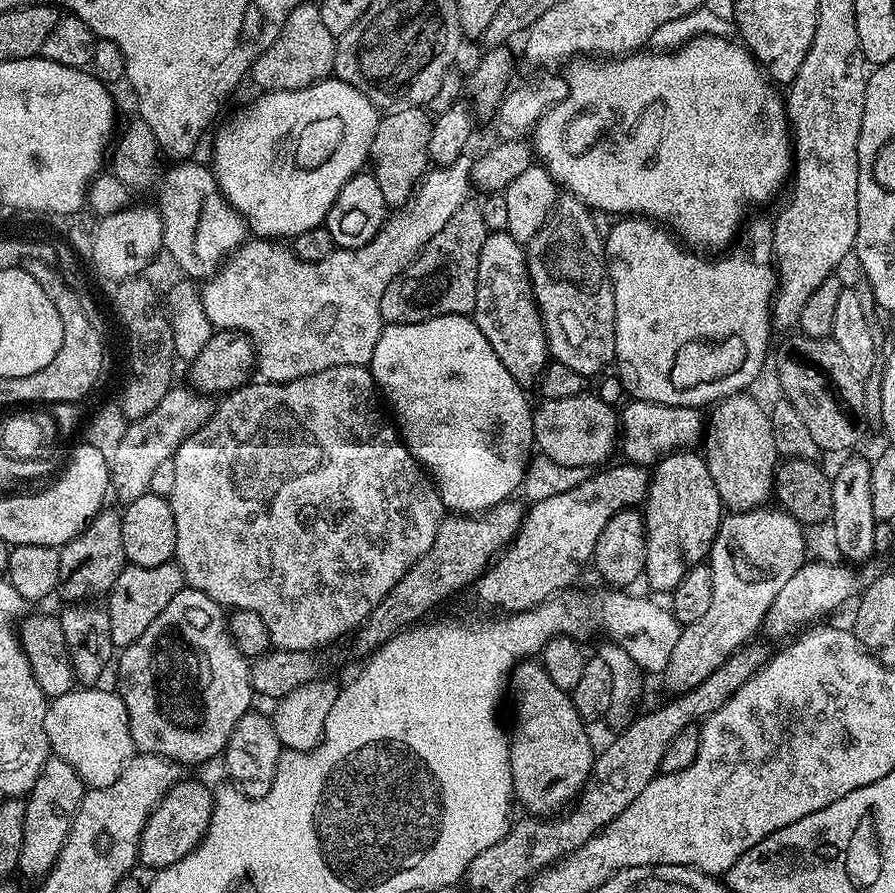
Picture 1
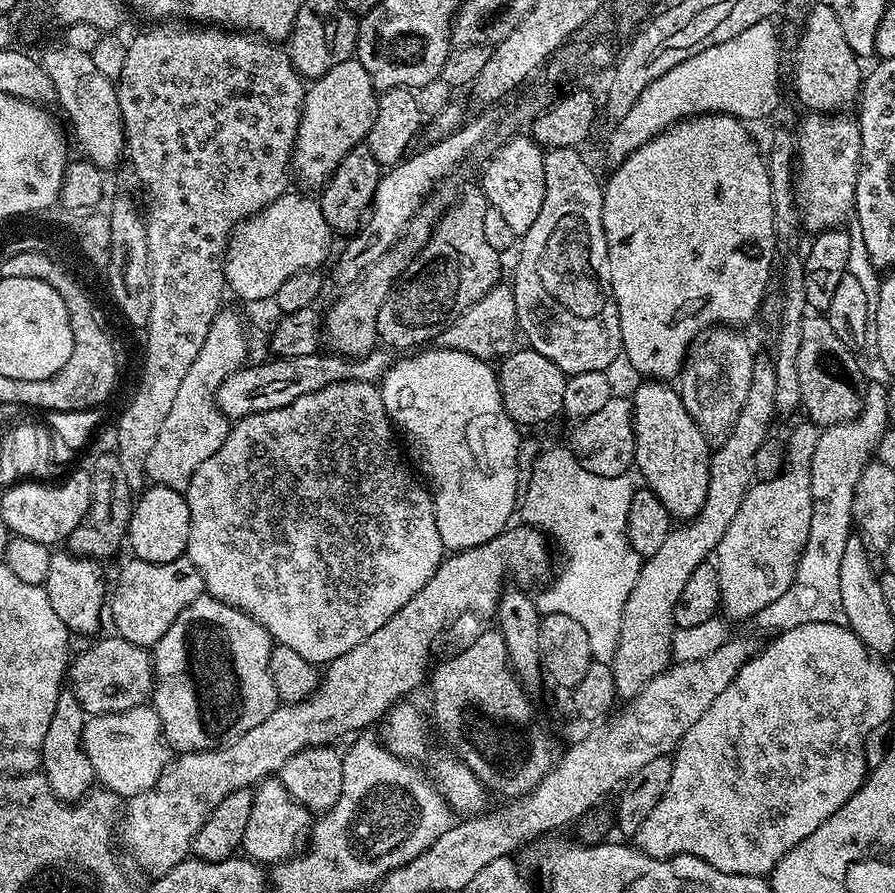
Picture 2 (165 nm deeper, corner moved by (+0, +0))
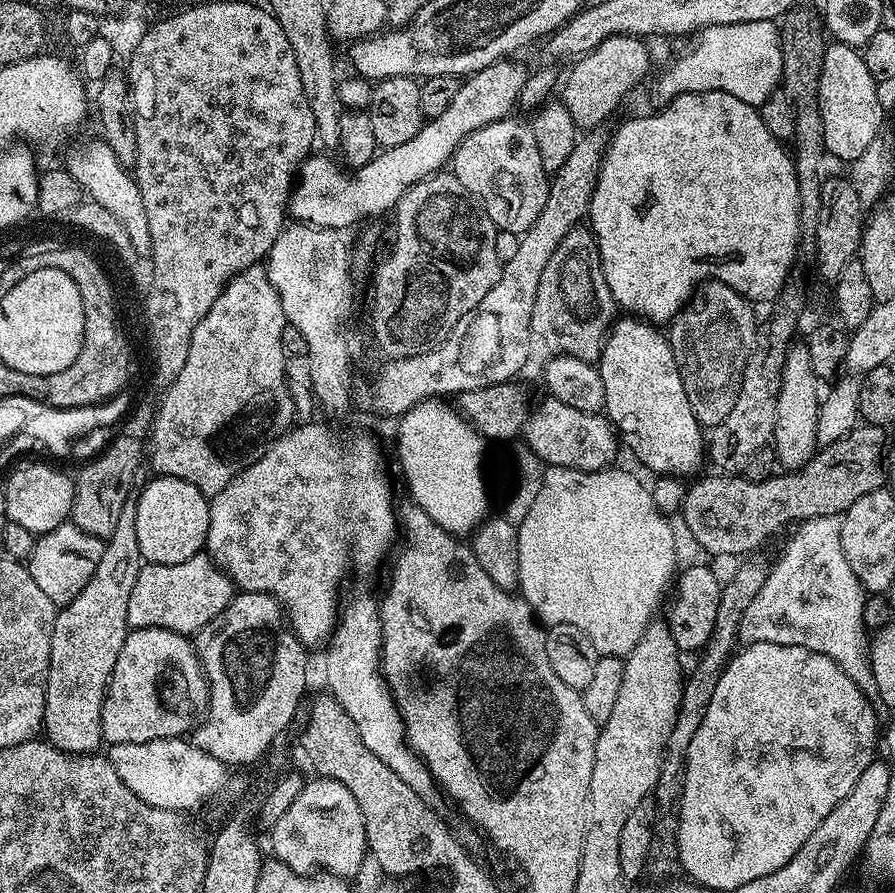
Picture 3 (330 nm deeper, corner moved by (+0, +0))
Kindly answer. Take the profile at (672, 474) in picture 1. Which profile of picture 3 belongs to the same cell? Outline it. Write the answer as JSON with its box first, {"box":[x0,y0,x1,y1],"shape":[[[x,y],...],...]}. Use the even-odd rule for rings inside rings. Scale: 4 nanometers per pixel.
{"box":[600,314,706,477],"shape":[[[631,314],[623,318],[613,323],[600,351],[603,411],[616,429],[619,443],[625,444],[652,474],[695,477],[700,463],[706,460],[706,432],[690,406],[690,398],[686,398],[672,344],[657,325]]]}

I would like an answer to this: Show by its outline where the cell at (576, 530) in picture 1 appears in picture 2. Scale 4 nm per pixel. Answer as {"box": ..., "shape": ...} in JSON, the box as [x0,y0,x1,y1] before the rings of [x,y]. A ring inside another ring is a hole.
{"box":[118,527,553,874],"shape":[[[509,527],[482,546],[445,555],[438,570],[434,570],[434,578],[430,578],[430,582],[426,582],[426,586],[422,586],[422,590],[418,590],[418,594],[414,594],[414,598],[410,598],[410,602],[406,602],[406,606],[402,606],[402,610],[398,610],[398,614],[394,614],[394,618],[390,618],[386,626],[374,630],[374,634],[370,634],[366,642],[358,642],[354,650],[334,658],[326,665],[320,684],[308,699],[297,704],[280,704],[274,710],[274,714],[270,714],[270,718],[265,718],[260,725],[254,726],[254,730],[246,730],[246,734],[228,744],[221,744],[219,748],[177,755],[164,769],[164,773],[150,792],[127,797],[122,808],[122,819],[118,824],[118,840],[128,847],[128,852],[136,859],[137,866],[145,868],[146,871],[152,872],[151,874],[169,872],[171,868],[178,866],[178,862],[189,859],[198,830],[202,830],[209,814],[215,810],[218,802],[222,802],[222,798],[251,789],[261,780],[275,777],[282,770],[282,766],[286,766],[286,762],[290,762],[290,758],[294,758],[294,754],[302,750],[332,746],[337,743],[335,740],[342,739],[347,732],[360,734],[368,730],[372,723],[373,727],[392,705],[411,697],[408,695],[423,680],[425,683],[429,679],[430,669],[434,664],[432,647],[435,646],[436,639],[459,616],[473,612],[476,616],[491,617],[495,613],[500,606],[500,598],[506,591],[504,579],[508,575],[524,584],[530,583],[531,580],[547,581],[553,571],[552,556],[548,553],[549,537],[538,528],[519,527]]]}

